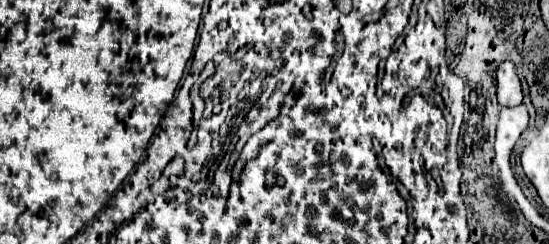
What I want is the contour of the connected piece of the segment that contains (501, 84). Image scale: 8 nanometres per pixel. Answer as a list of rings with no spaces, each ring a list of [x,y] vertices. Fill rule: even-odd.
[[[504,61],[498,67],[496,83],[498,83],[498,103],[502,107],[522,105],[522,99],[524,99],[522,85],[520,85],[520,77],[516,73],[516,65],[512,61]]]

